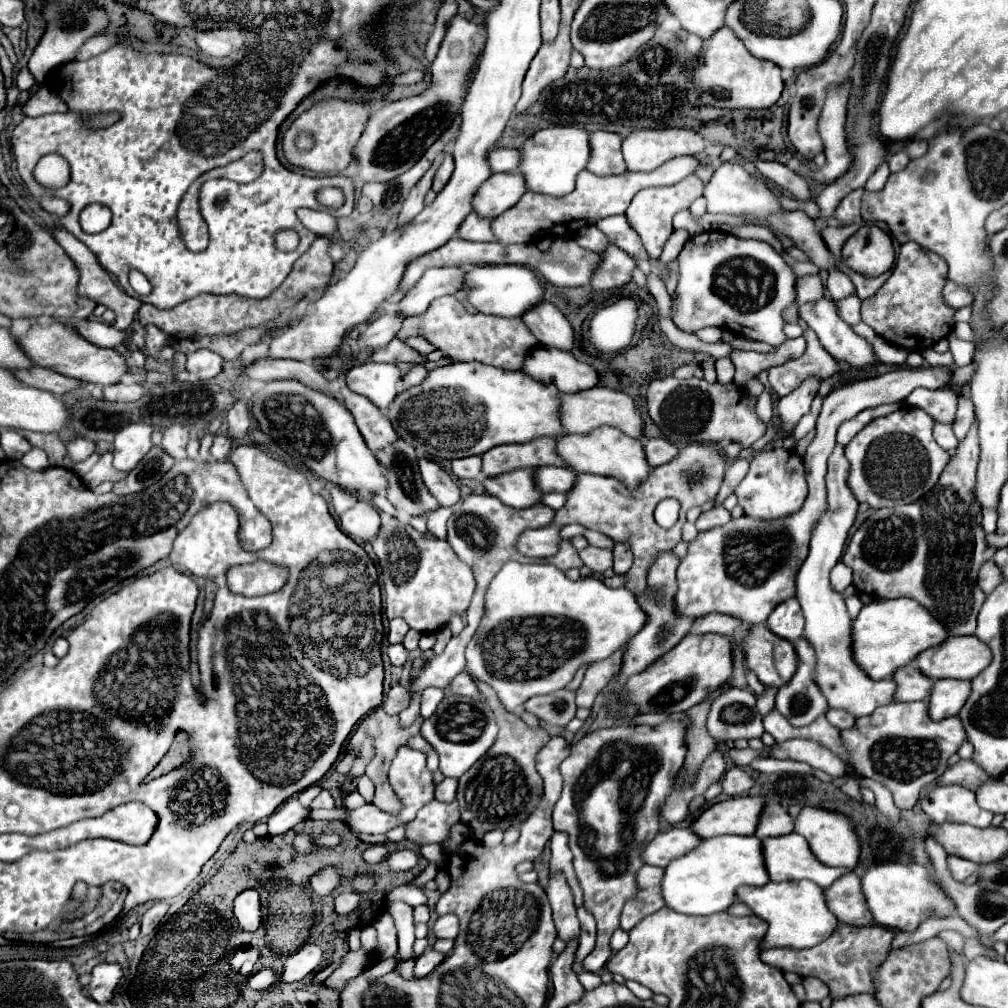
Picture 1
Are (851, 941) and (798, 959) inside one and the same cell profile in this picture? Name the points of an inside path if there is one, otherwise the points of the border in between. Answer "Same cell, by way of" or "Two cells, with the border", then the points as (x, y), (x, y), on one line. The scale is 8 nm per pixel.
Same cell, by way of (836, 949), (830, 963), (812, 962)

